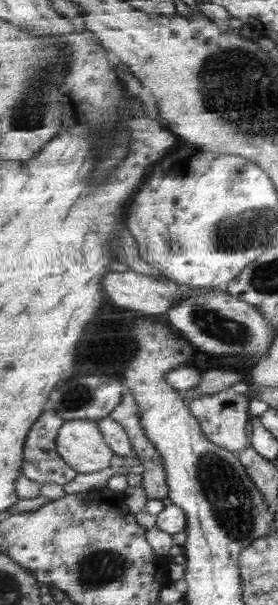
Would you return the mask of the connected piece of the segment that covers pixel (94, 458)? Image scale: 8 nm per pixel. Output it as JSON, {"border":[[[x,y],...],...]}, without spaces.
{"border":[[[89,420],[65,421],[57,438],[57,451],[78,474],[106,470],[115,458],[98,422]]]}

